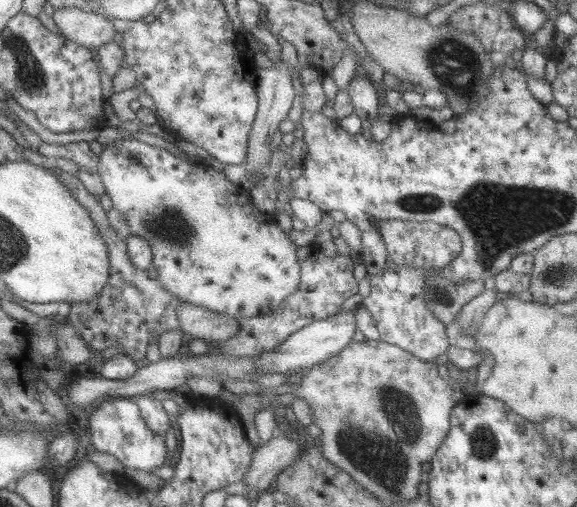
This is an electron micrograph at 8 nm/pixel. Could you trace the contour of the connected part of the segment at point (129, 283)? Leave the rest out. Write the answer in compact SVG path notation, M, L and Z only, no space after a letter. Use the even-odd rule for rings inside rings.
M23 148L23 151L27 155L29 163L35 163L39 167L53 171L61 179L61 183L69 187L69 191L77 197L77 201L89 210L91 217L107 241L107 247L109 247L111 263L109 282L105 284L101 294L95 296L91 302L71 303L67 319L71 321L73 326L81 328L83 338L89 342L93 349L100 352L107 347L120 347L122 353L135 361L145 359L147 347L151 346L153 340L158 340L158 335L171 330L183 329L183 325L179 321L179 306L183 304L183 301L177 295L173 295L171 291L167 291L161 280L151 279L147 275L147 271L139 270L131 262L128 243L113 229L108 211L103 209L99 198L85 187L78 174L71 175L71 173L63 171L61 167L57 167L54 159L44 156L39 149Z

